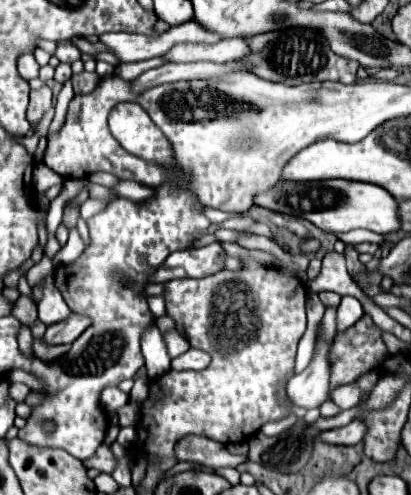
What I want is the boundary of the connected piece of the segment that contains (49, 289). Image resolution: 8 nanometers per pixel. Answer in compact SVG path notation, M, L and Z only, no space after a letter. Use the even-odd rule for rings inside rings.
M48 275L46 279L46 285L44 285L44 297L42 301L38 303L38 319L44 323L44 325L54 325L58 321L64 321L70 317L70 307L64 303L60 291L56 291L56 285L54 285L54 279L52 275Z

